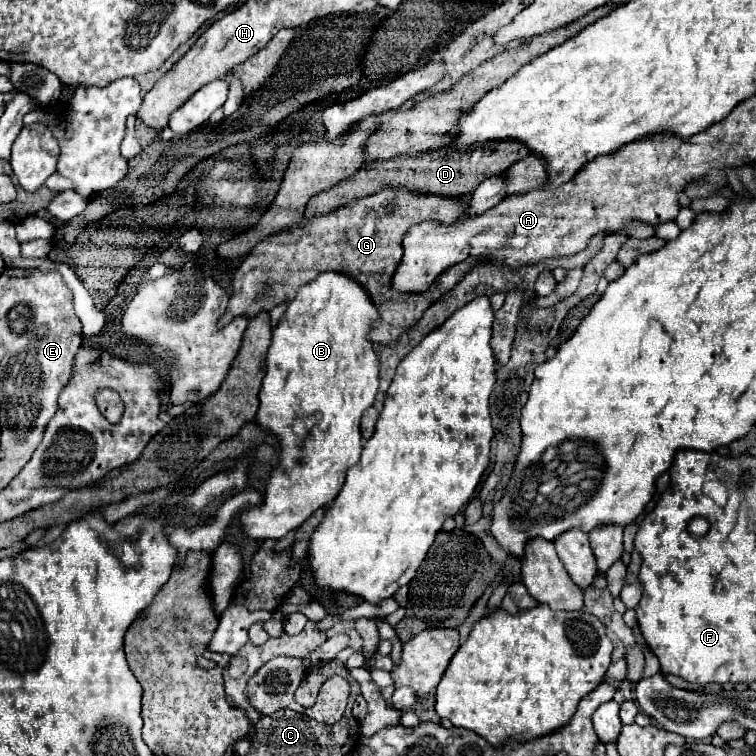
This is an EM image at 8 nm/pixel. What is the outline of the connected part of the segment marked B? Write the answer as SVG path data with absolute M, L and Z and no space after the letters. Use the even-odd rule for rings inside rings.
M324 272L298 290L274 328L254 422L260 430L276 436L280 464L268 476L262 506L244 508L238 514L244 534L252 540L280 540L290 530L296 530L318 508L328 506L338 496L348 468L358 462L362 452L360 416L374 404L378 392L378 356L368 338L374 320L378 320L378 310L358 282L338 272Z

